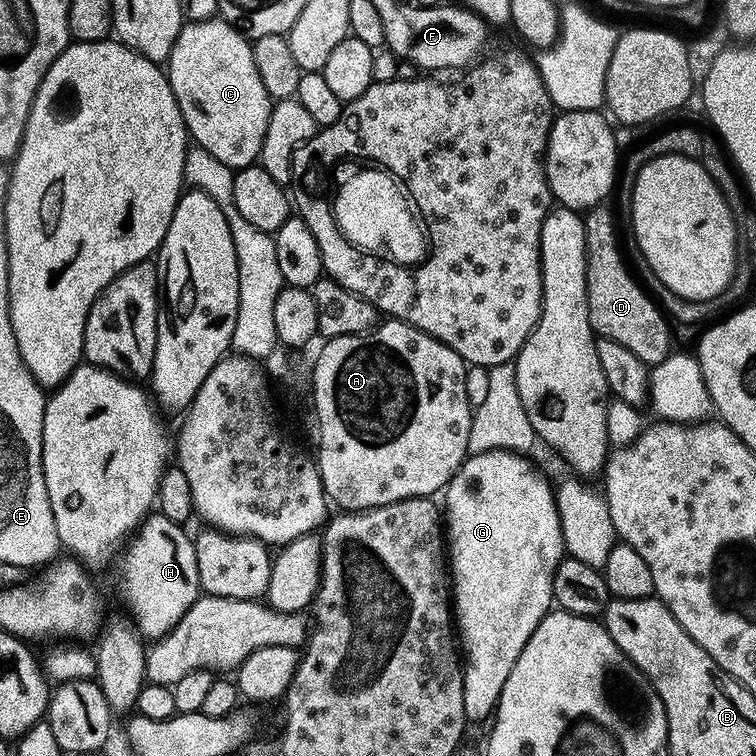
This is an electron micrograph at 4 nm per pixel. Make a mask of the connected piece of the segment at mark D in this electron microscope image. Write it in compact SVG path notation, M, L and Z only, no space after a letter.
M584 216L584 229L586 230L586 294L588 295L588 313L590 314L590 326L597 337L610 339L611 342L618 342L626 346L635 357L649 366L661 364L664 359L673 351L672 332L668 329L670 320L662 311L659 303L651 295L648 296L636 285L634 277L628 273L624 265L624 256L620 253L620 240L616 237L618 232L617 221L610 224L600 224L600 220L589 220Z

